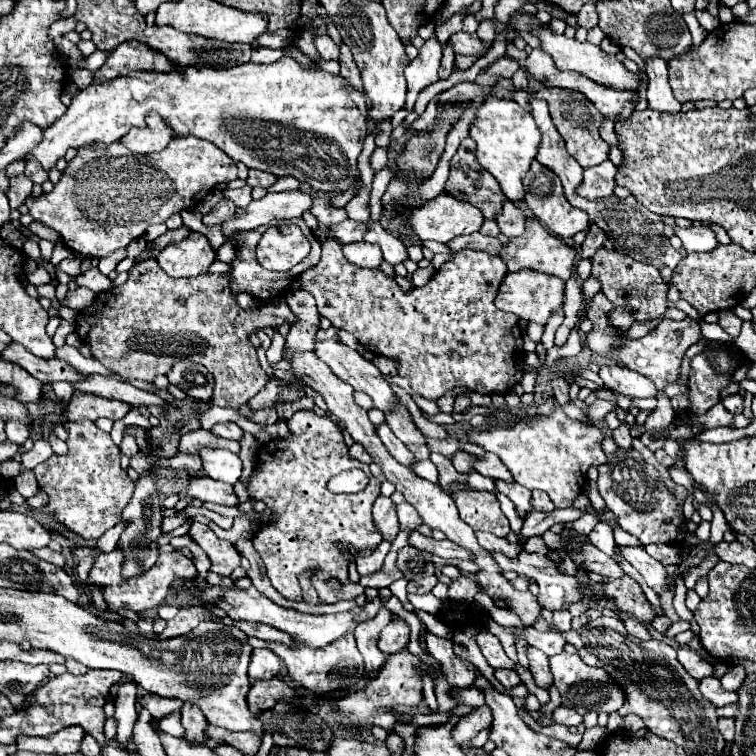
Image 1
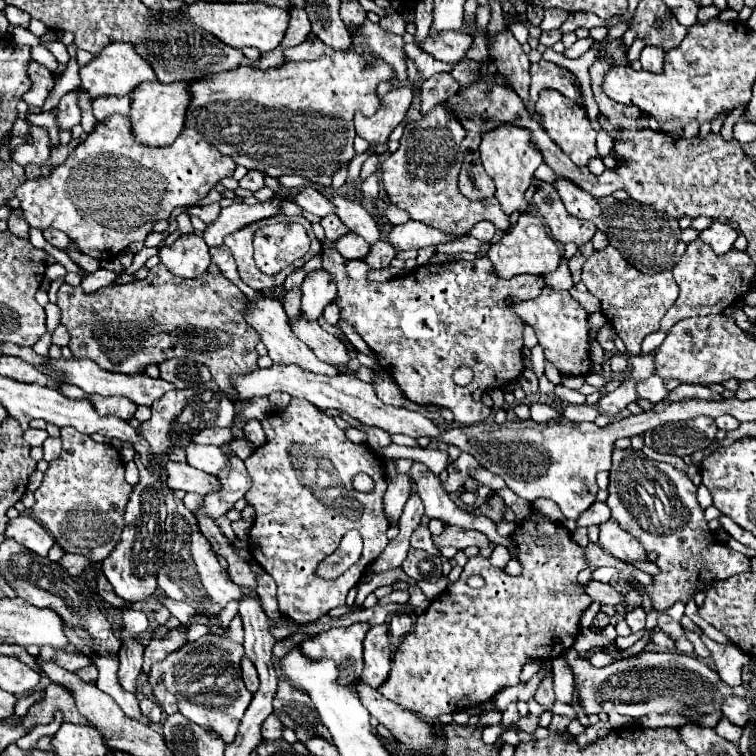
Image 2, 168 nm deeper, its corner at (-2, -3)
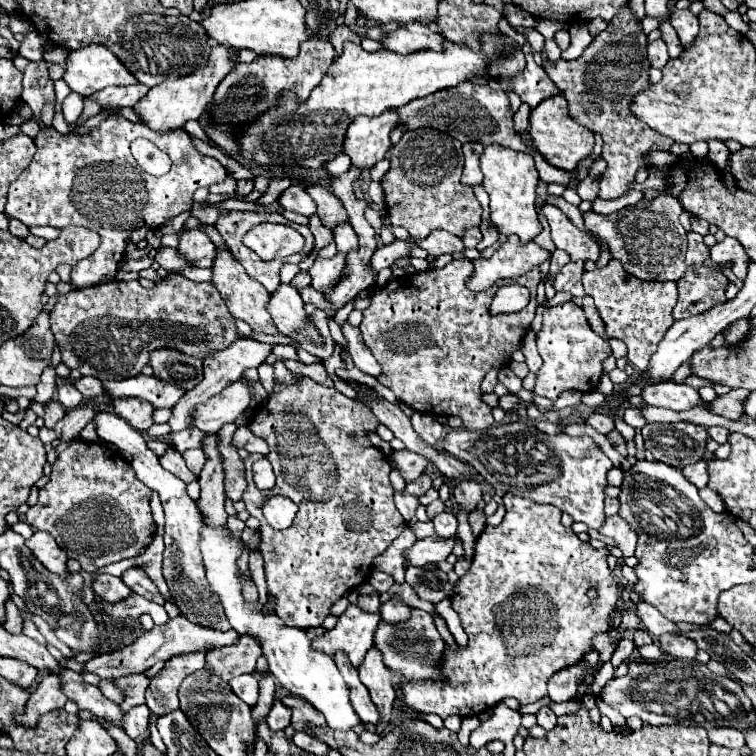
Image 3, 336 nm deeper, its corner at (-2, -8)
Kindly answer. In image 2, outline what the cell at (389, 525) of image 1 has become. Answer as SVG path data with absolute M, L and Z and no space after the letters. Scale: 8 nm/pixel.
M392 461L386 463L386 473L388 473L388 489L384 493L384 513L388 523L394 525L400 519L404 503L410 497L412 481L408 475L398 475Z

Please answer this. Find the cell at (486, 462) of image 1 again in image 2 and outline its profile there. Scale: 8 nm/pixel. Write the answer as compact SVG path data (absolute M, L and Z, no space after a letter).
M462 453L454 463L448 467L448 481L444 481L444 489L448 493L458 491L470 477L472 469L482 469L482 465L468 453Z

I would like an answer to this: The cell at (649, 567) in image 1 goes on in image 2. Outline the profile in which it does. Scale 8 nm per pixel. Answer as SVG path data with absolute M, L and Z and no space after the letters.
M608 519L600 525L598 545L620 561L648 561L644 547L632 535L622 531L614 519Z

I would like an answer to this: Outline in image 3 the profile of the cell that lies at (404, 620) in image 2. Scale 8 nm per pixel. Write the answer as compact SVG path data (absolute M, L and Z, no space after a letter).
M390 598L390 600L386 600L386 602L380 604L380 614L382 614L382 620L388 620L388 622L408 620L408 616L410 616L410 606L404 604L404 602L398 600L398 598Z

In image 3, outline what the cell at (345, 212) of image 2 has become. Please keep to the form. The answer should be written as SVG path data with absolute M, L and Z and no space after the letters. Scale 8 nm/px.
M306 186L306 192L312 196L312 200L316 202L318 210L318 218L324 222L326 228L334 228L336 224L342 224L342 222L348 222L348 216L346 216L346 210L342 208L340 200L330 194L330 190L322 188L322 186Z

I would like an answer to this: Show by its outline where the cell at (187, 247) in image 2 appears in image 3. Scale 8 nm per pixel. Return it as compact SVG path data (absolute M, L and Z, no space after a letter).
M158 248L154 260L162 268L168 268L168 270L182 270L182 268L192 266L192 264L184 264L184 260L180 260L180 254L174 248Z

